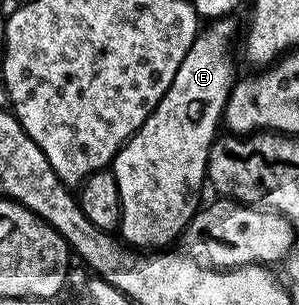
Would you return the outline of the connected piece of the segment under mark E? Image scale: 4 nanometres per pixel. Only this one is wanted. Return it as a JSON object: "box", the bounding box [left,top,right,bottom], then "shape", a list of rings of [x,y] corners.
{"box":[111,18,237,250],"shape":[[[218,18],[205,27],[191,42],[153,113],[117,151],[111,165],[121,203],[119,236],[137,250],[161,250],[172,245],[169,243],[189,227],[190,218],[202,203],[201,183],[207,180],[209,151],[219,135],[225,103],[235,83],[229,55],[237,24],[233,18]]]}

